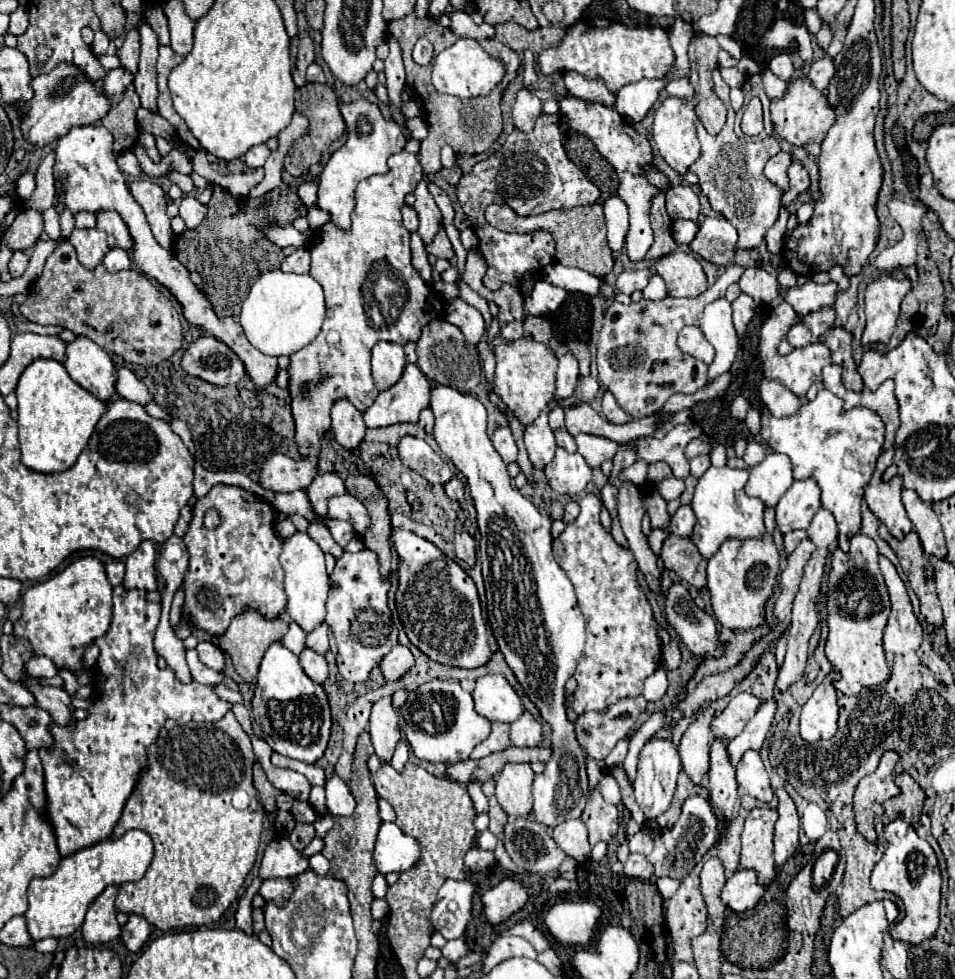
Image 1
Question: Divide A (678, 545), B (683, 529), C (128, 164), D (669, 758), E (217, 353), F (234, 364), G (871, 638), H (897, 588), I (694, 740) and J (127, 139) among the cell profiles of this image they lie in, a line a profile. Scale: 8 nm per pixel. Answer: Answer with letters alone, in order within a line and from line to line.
A
B
C
D
E F
G
H
I
J

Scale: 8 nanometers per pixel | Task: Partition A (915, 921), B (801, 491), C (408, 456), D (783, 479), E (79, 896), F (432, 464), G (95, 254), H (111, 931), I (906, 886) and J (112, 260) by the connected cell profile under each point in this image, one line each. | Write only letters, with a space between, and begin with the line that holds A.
A I
B
C F
D
E
G
H
J

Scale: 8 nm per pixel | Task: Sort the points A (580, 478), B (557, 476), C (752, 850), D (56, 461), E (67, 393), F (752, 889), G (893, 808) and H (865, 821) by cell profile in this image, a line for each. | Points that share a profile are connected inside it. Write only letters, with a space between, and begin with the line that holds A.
A B
C
D E
F
G
H

